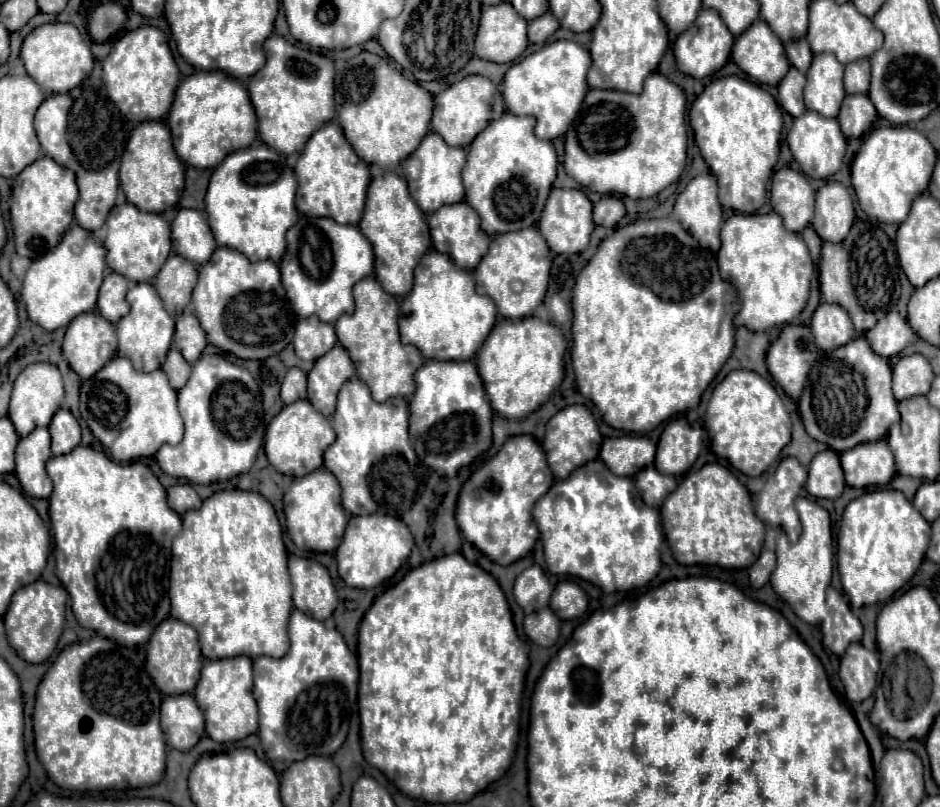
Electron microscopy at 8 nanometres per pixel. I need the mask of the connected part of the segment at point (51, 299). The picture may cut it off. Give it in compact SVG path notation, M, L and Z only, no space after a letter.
M72 225L72 229L62 237L60 245L56 245L52 253L32 261L30 269L26 271L22 299L26 301L30 321L54 331L58 327L66 327L76 315L92 311L96 307L94 295L98 295L104 279L104 267L104 247L94 241L90 231L82 229L80 225Z

